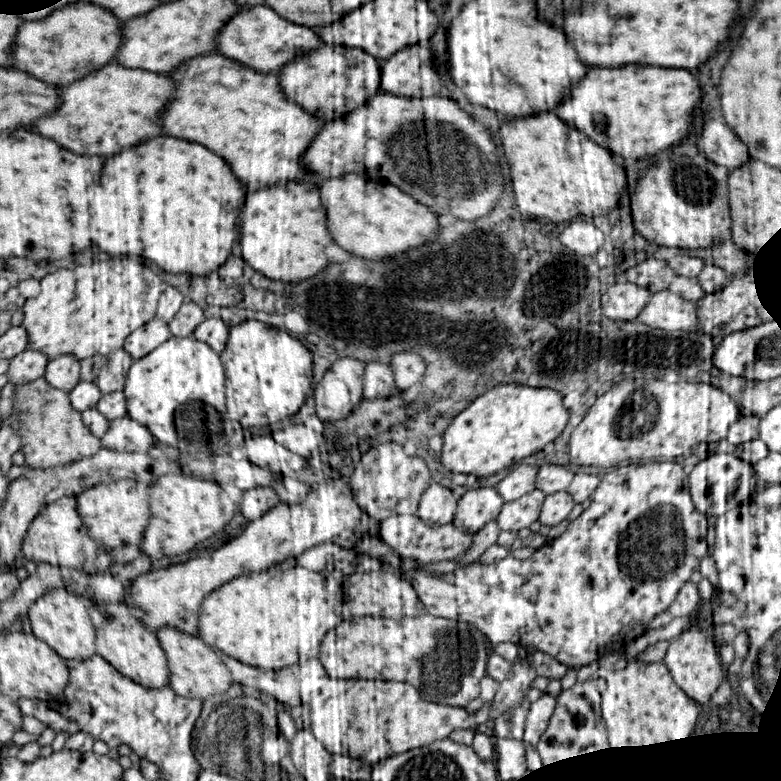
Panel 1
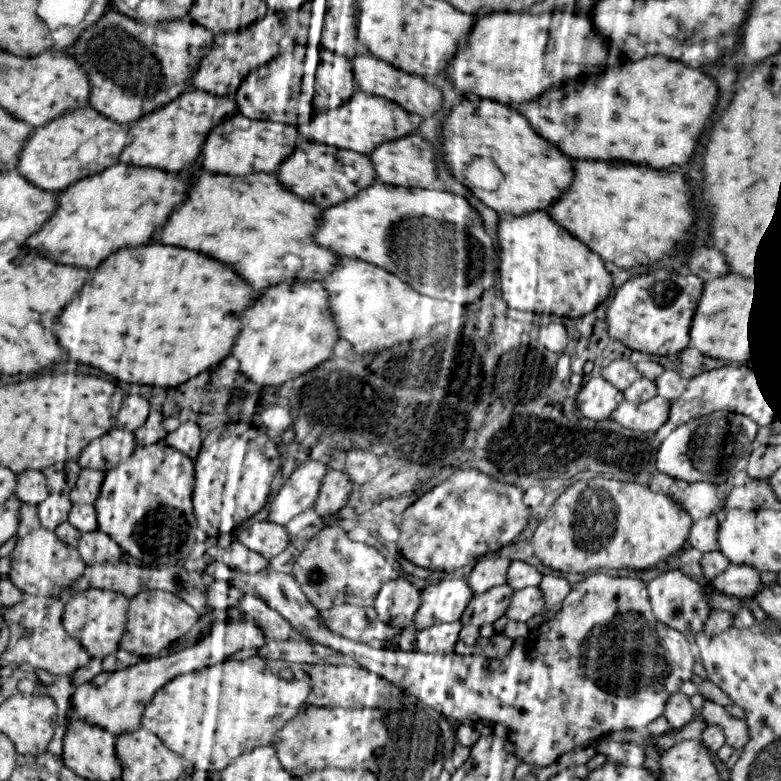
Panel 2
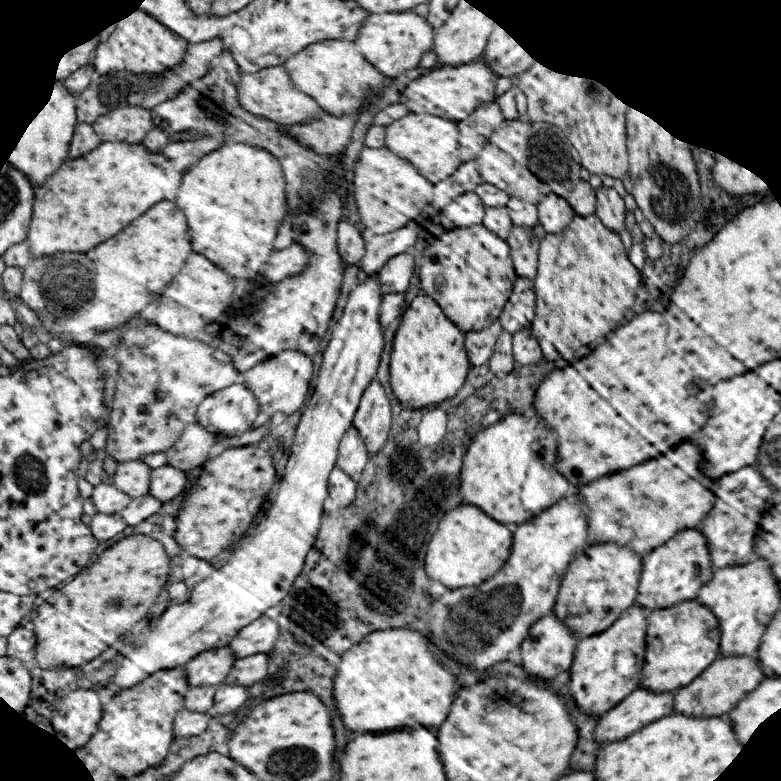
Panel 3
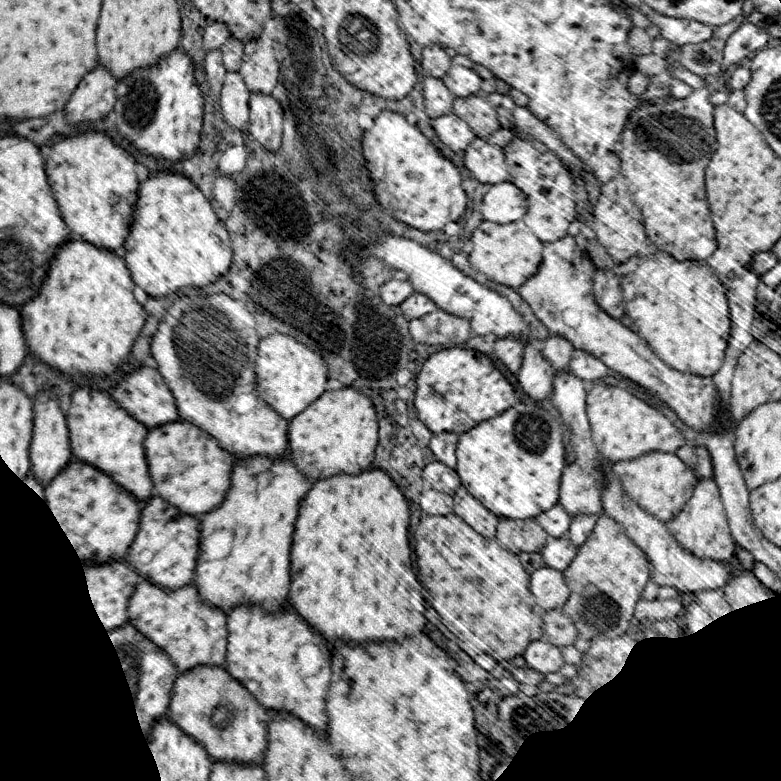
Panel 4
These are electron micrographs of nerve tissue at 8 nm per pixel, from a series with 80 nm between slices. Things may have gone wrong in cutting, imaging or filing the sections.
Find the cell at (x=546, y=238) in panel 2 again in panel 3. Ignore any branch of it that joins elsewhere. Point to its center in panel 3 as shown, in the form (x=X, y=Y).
(x=392, y=677)

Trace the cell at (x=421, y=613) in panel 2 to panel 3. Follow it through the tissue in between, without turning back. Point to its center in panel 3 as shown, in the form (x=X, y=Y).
(x=187, y=452)

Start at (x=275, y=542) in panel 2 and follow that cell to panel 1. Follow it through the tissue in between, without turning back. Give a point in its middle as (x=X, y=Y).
(x=301, y=440)

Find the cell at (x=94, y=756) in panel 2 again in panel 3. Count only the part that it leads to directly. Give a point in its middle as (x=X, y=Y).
(x=336, y=75)

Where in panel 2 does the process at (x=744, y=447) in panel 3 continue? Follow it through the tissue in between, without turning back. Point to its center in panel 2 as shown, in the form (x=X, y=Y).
(x=119, y=208)

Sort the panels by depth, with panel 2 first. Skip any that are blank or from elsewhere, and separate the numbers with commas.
2, 1, 4, 3

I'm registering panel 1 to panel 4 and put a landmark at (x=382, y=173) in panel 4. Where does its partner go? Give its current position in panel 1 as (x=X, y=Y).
(x=523, y=401)

